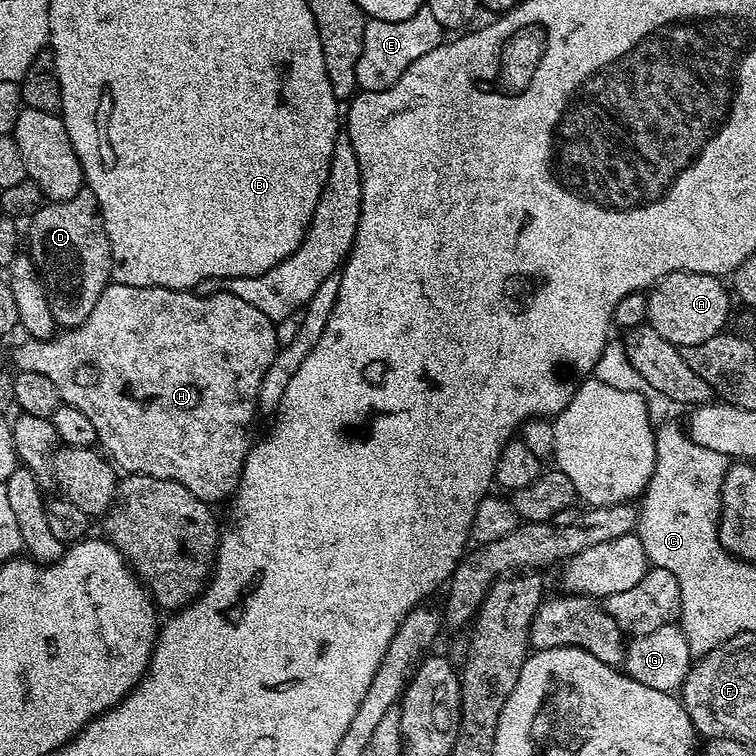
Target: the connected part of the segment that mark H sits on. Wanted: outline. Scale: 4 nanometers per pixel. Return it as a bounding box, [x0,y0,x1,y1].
[11,283,278,506]

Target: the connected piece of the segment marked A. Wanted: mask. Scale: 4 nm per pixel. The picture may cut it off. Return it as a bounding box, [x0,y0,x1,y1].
[647,272,728,350]

